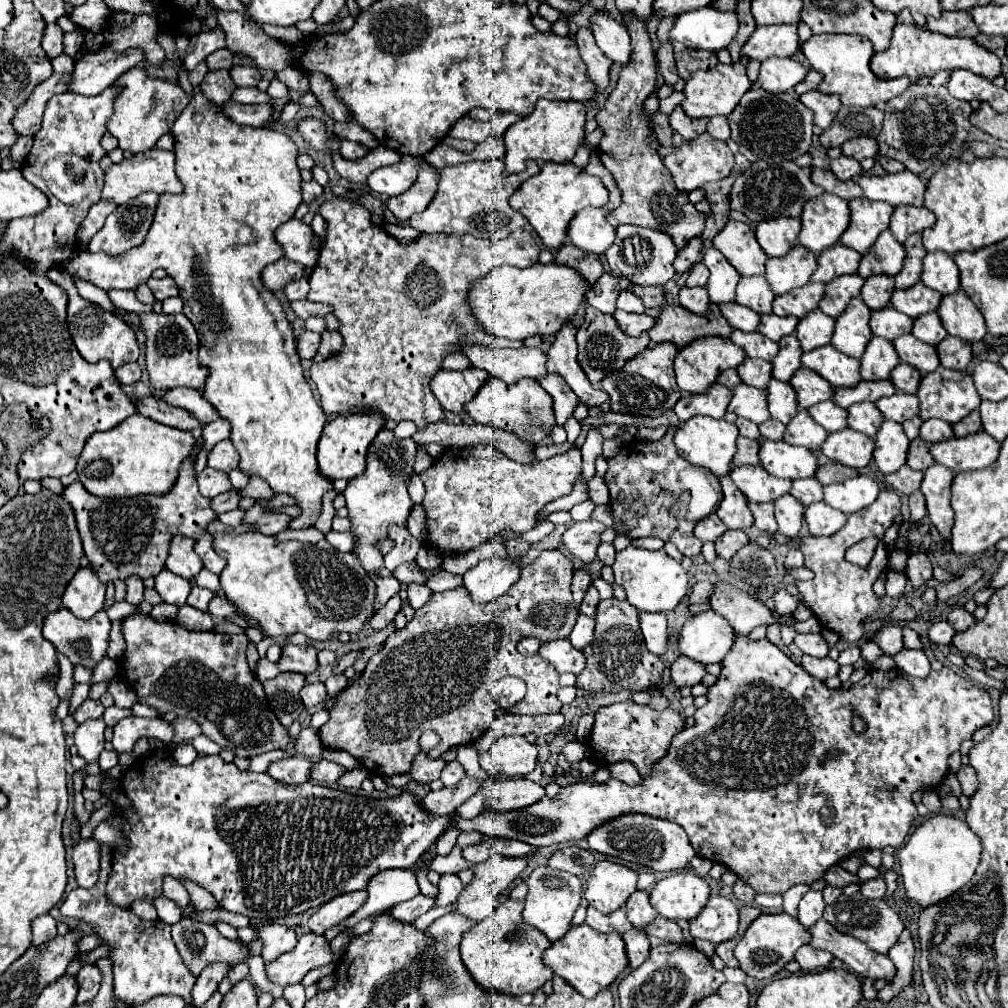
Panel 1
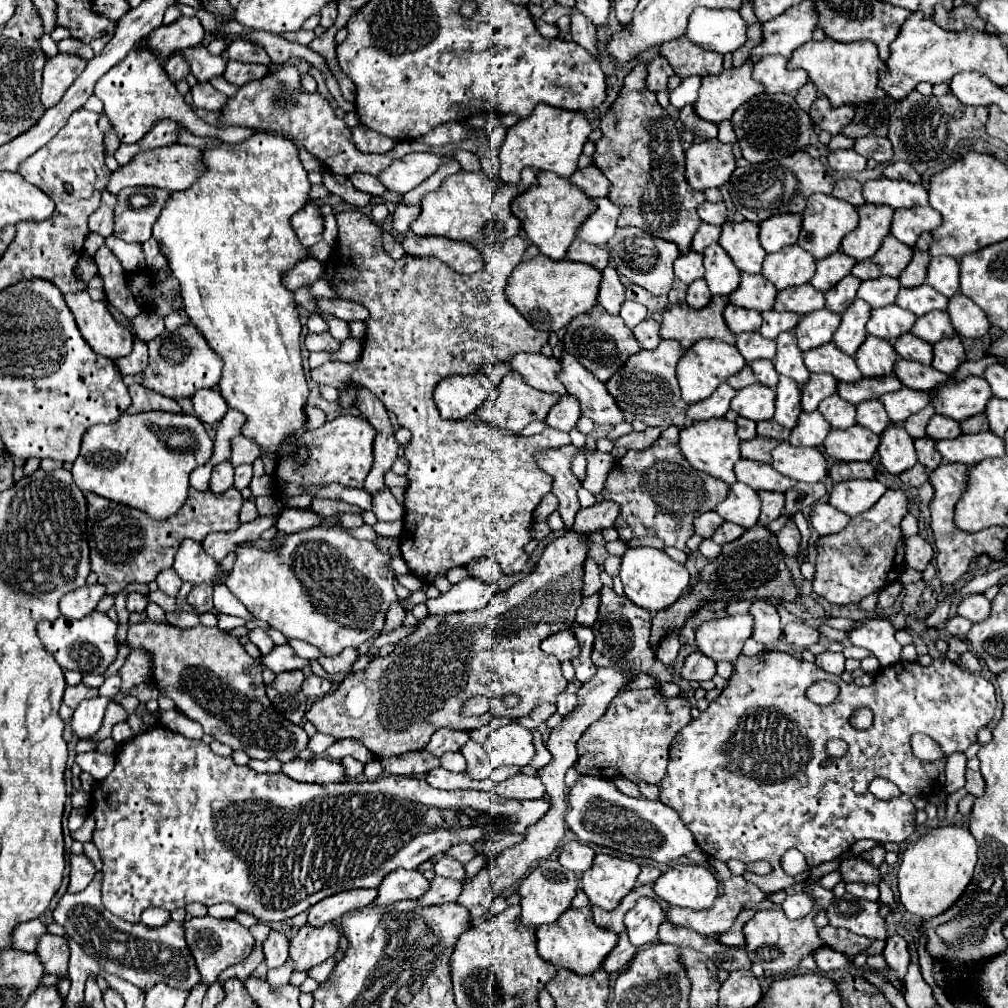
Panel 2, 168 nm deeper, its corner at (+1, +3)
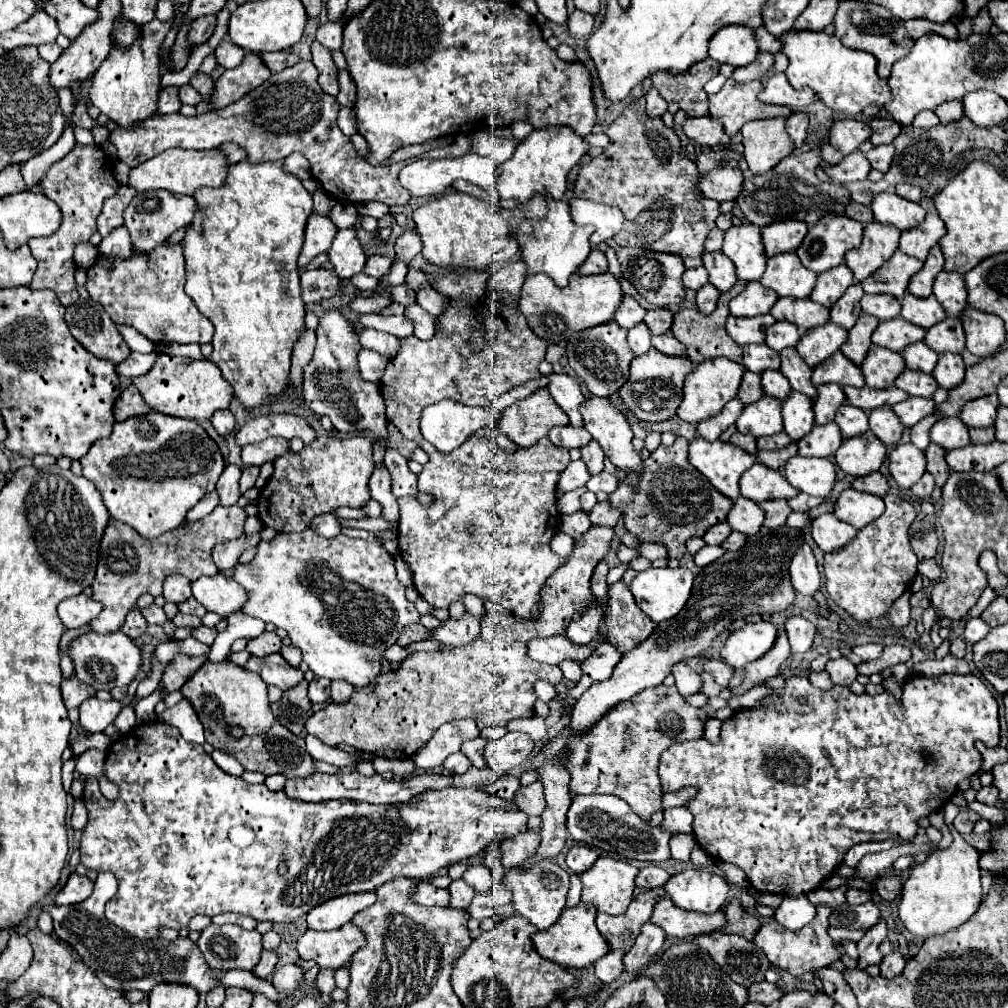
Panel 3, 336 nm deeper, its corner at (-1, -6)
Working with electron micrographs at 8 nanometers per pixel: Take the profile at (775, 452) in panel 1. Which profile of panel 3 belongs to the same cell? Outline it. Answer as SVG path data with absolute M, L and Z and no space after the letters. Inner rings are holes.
M794 456L784 466L786 480L810 496L828 496L834 486L834 464L828 458Z

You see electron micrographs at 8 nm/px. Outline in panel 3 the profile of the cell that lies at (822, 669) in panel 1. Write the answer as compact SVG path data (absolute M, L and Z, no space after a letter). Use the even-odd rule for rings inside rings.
M846 658L830 660L826 664L826 672L830 674L830 680L834 684L838 684L838 686L850 686L856 680L856 676L858 676L856 666L850 660L846 660Z

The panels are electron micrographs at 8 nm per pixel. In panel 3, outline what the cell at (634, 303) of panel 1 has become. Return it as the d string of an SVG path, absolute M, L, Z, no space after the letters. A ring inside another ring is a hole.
M640 322L628 330L628 344L636 356L650 350L650 330L644 322Z

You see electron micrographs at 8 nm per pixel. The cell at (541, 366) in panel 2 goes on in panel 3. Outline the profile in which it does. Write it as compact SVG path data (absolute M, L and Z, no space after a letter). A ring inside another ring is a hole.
M548 374L548 392L554 398L554 402L568 414L572 426L582 424L582 416L578 412L578 406L584 402L584 394L580 390L580 382L572 378L570 374Z

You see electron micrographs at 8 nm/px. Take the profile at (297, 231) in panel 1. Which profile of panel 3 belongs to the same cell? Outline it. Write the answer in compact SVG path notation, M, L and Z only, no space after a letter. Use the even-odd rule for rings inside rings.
M312 214L308 218L306 224L306 232L304 232L304 248L300 252L300 268L306 268L312 258L316 258L320 252L330 250L332 238L338 232L338 228L332 224L332 220L328 216L320 216L320 214Z

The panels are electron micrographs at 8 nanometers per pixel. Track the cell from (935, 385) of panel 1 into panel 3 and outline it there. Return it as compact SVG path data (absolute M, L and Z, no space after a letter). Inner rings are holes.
M996 394L990 396L982 396L976 400L970 400L964 404L964 408L960 410L958 418L966 424L966 426L992 426L994 418L996 418L996 408L1000 406Z

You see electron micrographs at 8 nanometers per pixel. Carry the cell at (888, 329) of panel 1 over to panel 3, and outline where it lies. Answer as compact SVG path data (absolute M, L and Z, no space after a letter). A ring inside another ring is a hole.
M894 318L894 320L884 320L878 324L878 328L872 334L872 342L876 346L902 352L908 344L920 342L924 334L926 334L924 328L914 326L912 322L906 322L904 318Z

